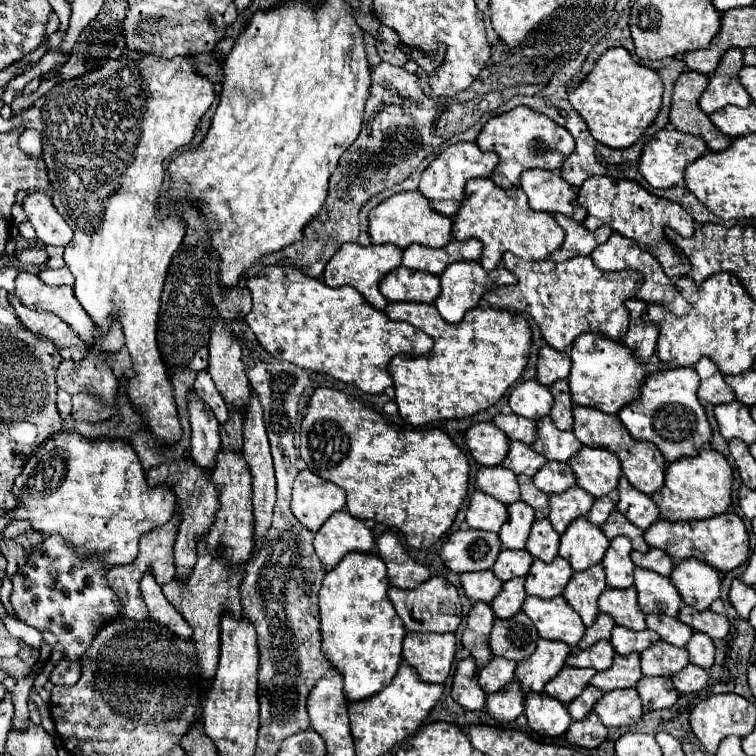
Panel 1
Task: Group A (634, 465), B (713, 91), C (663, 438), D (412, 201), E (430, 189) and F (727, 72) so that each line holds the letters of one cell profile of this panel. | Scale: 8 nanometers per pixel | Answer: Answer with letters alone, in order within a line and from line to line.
A
B F
C
D
E

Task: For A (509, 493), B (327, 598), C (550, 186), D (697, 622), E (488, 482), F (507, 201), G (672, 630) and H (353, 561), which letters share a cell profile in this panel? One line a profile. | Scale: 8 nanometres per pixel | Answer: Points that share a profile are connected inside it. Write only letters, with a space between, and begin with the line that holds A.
A E
B H
C
D
F
G

